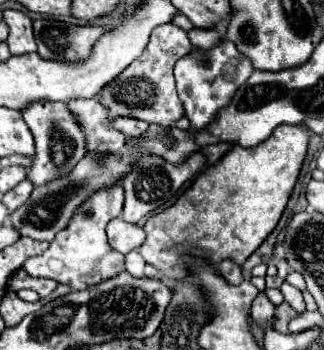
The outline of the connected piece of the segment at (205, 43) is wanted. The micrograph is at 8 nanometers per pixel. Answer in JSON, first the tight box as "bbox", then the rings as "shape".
{"bbox":[188,29,222,49],"shape":[[[192,29],[188,37],[198,49],[212,49],[222,39],[220,31],[216,29]]]}

